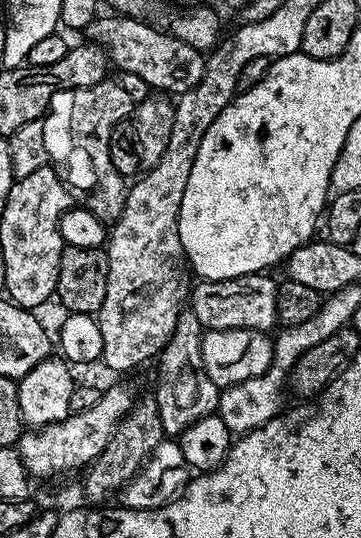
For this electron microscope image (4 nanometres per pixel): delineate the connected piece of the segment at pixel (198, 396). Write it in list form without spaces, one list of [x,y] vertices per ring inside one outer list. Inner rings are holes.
[[[190,311],[181,312],[178,323],[164,349],[158,355],[160,382],[156,385],[156,410],[162,419],[162,427],[169,438],[179,438],[194,423],[213,416],[220,407],[221,386],[212,382],[198,367],[202,326]]]

